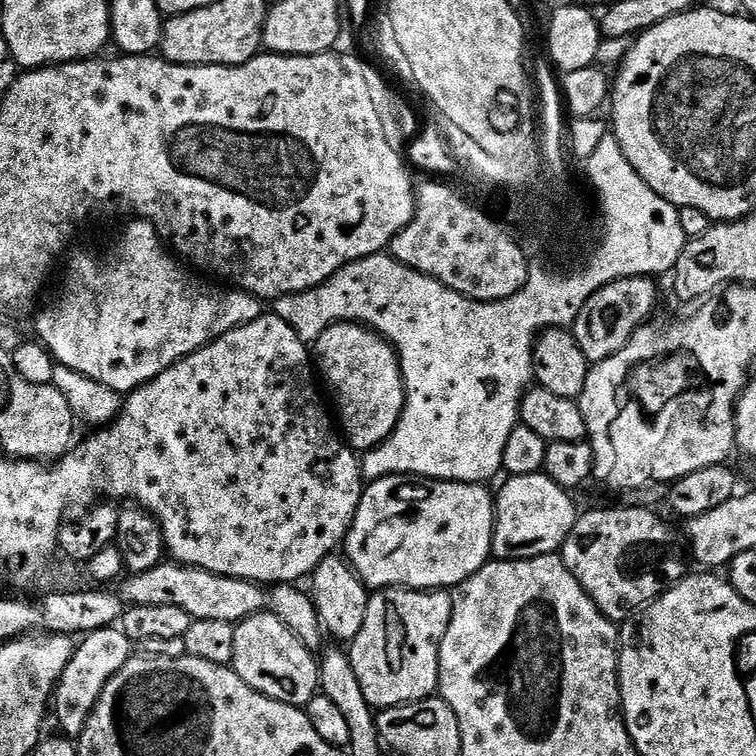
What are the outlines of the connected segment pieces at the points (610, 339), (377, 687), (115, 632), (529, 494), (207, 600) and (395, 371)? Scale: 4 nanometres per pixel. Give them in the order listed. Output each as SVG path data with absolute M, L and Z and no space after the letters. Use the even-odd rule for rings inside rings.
M631 276L610 282L599 288L582 306L578 318L570 325L572 337L578 342L582 354L586 354L589 365L602 362L630 342L630 338L639 328L653 319L652 311L656 308L655 279L647 276Z
M381 588L373 591L368 597L366 606L366 622L362 622L362 630L358 630L358 638L350 642L350 657L357 675L358 683L365 695L366 702L373 710L396 708L399 704L413 704L419 700L427 700L439 689L440 686L440 647L442 638L446 638L446 626L450 626L450 614L452 613L452 598L444 590L421 590L418 588Z
M118 626L94 630L77 643L76 652L70 658L54 689L56 720L60 723L59 731L65 737L79 738L102 690L106 688L106 682L110 682L110 678L114 678L114 674L118 674L118 670L122 670L122 666L133 655L133 640Z
M540 472L525 476L508 476L501 486L500 493L495 493L496 525L492 535L492 556L498 560L525 560L539 556L551 556L563 549L570 530L576 524L578 509L571 500L569 489L558 486L549 476Z
M161 562L145 572L129 575L127 578L129 580L118 588L118 592L129 605L178 606L178 610L186 610L186 614L190 614L193 620L237 625L256 612L265 611L269 603L269 593L253 581L219 576L201 568L192 568L188 564Z
M335 324L314 341L314 364L317 369L324 368L323 383L336 391L336 400L340 403L338 424L351 448L363 454L377 448L382 441L398 426L404 409L404 375L400 369L400 358L396 349L379 332L365 328L363 324Z

